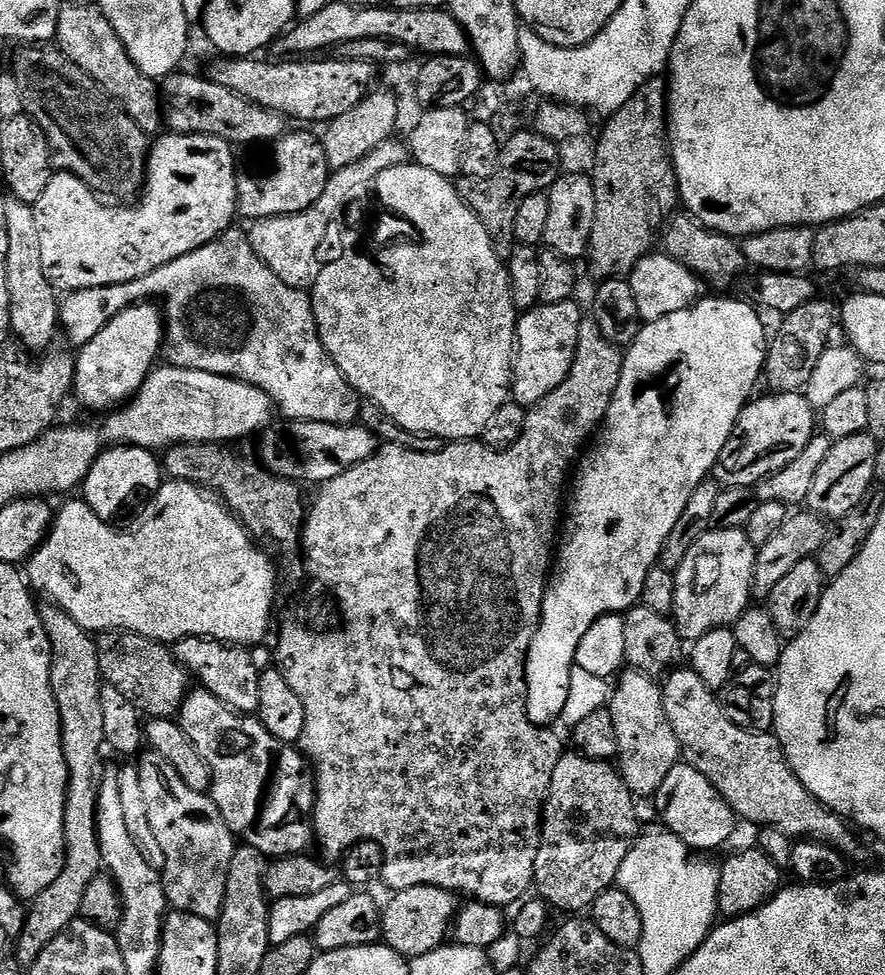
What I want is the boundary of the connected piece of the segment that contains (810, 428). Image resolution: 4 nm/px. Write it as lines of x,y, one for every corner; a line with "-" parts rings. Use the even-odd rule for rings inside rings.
800,392
767,395
745,404
736,419
734,430
714,469
716,483
724,488
752,488
762,478
790,466
790,462
806,450
817,431
818,416
807,395

